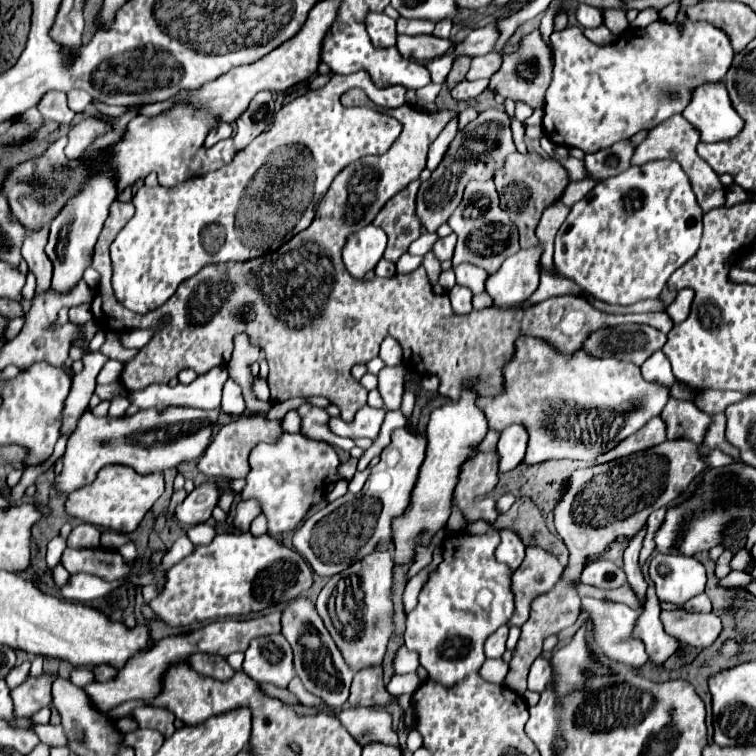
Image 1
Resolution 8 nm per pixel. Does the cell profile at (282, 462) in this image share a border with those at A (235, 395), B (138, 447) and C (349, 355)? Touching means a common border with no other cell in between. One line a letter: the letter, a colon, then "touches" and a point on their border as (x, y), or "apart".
A: apart
B: apart
C: apart

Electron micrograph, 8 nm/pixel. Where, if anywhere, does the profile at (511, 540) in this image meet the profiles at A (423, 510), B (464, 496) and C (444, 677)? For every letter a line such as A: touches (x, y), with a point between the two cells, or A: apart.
A: apart
B: apart
C: touches (496, 557)

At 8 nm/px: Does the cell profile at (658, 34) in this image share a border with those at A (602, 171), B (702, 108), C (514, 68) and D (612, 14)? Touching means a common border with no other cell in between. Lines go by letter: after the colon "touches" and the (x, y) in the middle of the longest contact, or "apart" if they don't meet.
A: touches (609, 146)
B: touches (697, 86)
C: touches (545, 93)
D: touches (623, 32)

